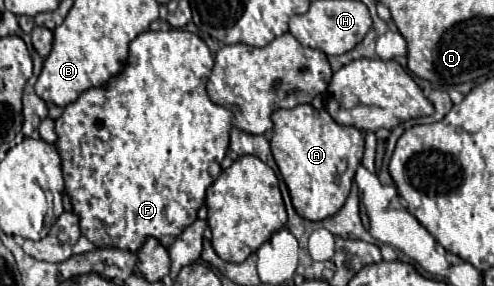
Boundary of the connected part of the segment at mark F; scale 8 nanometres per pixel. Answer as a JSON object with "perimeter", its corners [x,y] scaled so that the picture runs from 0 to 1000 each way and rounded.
{"perimeter":[[[360,98],[320,105],[320,112],[304,112],[304,105],[287,112],[263,147],[263,196],[259,196],[255,238],[239,266],[231,266],[215,308],[186,308],[186,315],[170,322],[154,357],[138,364],[126,392],[126,406],[113,420],[113,469],[117,469],[113,524],[126,552],[134,671],[146,692],[146,734],[162,755],[166,825],[174,825],[198,867],[231,860],[231,867],[259,867],[263,881],[275,881],[287,853],[287,832],[296,832],[296,825],[320,832],[324,853],[340,867],[372,811],[372,797],[381,797],[401,762],[397,748],[401,748],[405,720],[413,720],[417,657],[449,601],[445,573],[457,545],[462,462],[470,448],[470,392],[433,364],[417,322],[417,287],[421,287],[421,266],[429,259],[429,238],[433,238],[433,196],[425,189],[421,161],[413,154],[413,140],[405,126],[377,112],[377,105],[360,105]]]}

